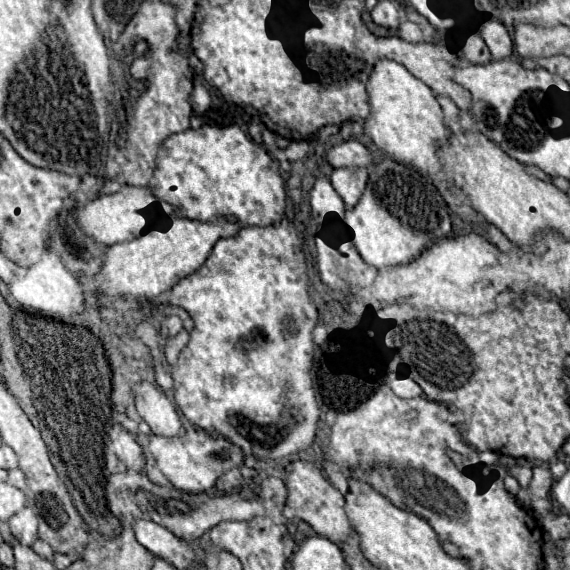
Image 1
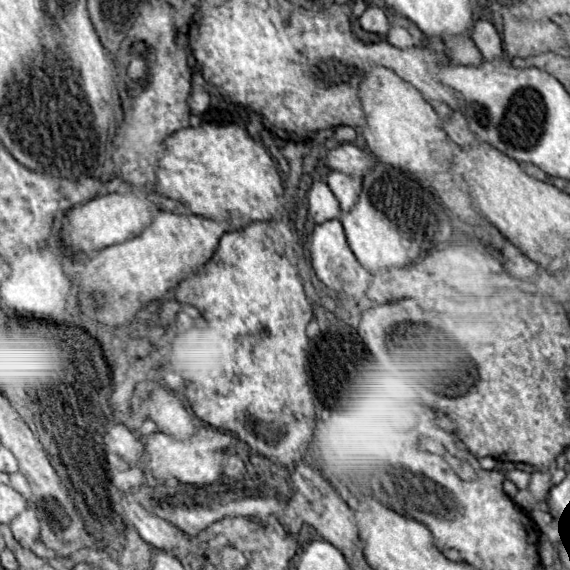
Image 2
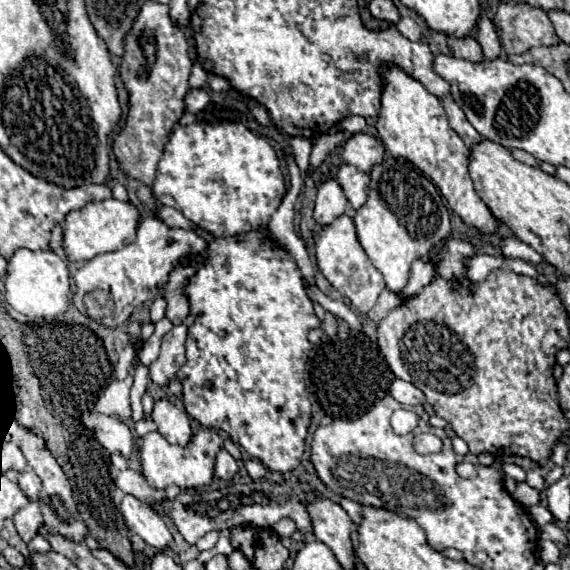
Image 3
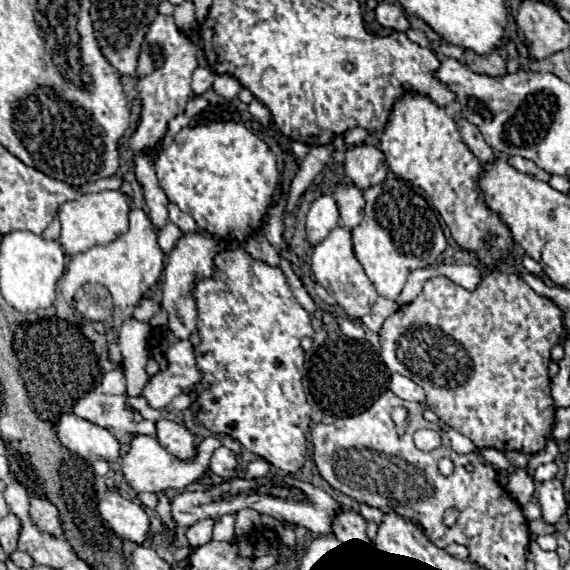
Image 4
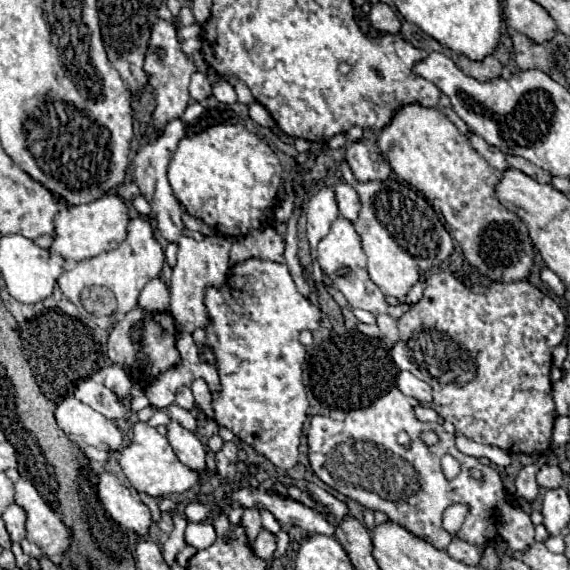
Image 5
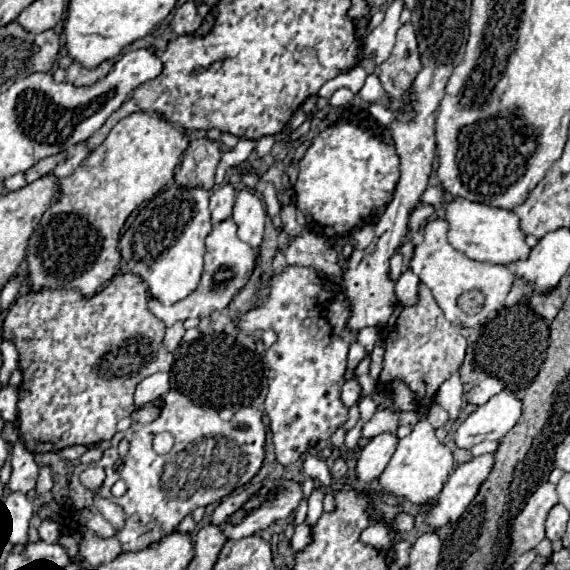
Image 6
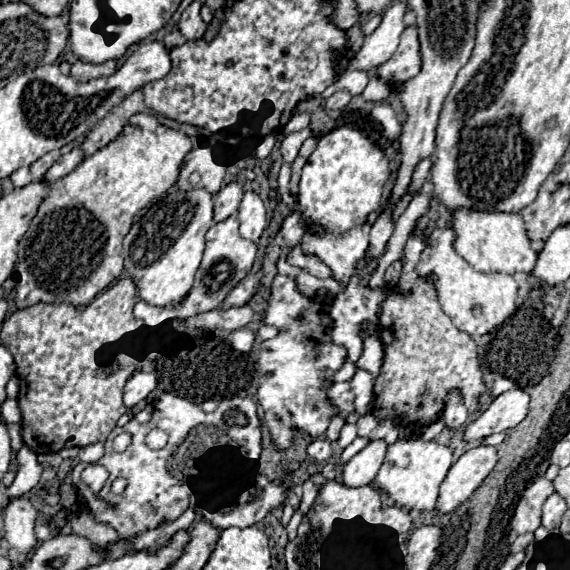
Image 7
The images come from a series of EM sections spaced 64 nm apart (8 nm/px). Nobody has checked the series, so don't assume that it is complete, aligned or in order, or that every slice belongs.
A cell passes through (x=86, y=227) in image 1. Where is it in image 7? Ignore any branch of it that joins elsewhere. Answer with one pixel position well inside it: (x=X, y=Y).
(x=497, y=244)

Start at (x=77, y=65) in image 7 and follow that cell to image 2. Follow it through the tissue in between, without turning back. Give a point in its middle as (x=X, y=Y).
(x=461, y=51)

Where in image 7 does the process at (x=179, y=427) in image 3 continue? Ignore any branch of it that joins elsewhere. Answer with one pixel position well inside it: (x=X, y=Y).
(x=360, y=471)

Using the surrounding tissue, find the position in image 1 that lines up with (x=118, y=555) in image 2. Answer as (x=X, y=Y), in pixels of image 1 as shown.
(x=115, y=556)

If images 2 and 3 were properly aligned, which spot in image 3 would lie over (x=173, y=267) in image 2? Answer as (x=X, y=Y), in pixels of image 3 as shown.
(x=163, y=270)

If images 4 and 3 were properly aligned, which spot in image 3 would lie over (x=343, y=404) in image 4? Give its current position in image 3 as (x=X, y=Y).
(x=343, y=405)

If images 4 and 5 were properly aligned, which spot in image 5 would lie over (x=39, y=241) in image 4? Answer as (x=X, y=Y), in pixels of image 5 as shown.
(x=41, y=248)

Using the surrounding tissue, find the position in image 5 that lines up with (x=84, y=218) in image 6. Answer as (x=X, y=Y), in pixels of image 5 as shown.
(x=485, y=218)

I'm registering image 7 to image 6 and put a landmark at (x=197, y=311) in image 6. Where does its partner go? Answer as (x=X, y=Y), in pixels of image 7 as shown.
(x=187, y=309)

